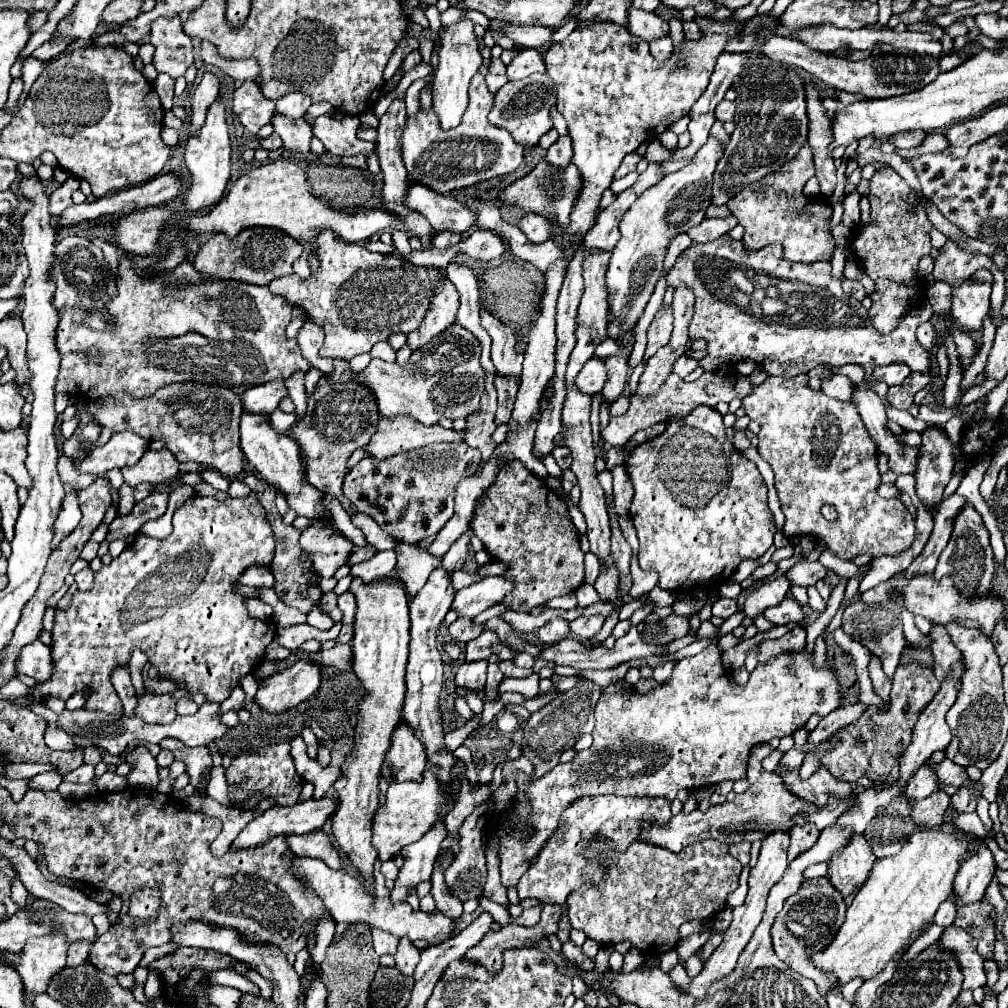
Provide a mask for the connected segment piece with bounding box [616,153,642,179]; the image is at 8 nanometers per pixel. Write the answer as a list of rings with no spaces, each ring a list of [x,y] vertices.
[[[630,153],[630,155],[626,155],[624,161],[622,161],[622,165],[620,165],[618,171],[616,171],[616,179],[628,175],[630,171],[636,171],[636,165],[638,165],[640,159],[642,159],[642,155],[638,155],[638,153]]]

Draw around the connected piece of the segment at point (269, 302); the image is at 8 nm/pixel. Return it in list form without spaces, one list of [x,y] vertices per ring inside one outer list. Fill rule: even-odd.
[[[122,257],[118,269],[118,295],[108,307],[108,311],[114,315],[112,323],[106,323],[96,311],[64,309],[60,313],[58,351],[62,355],[62,365],[56,391],[70,395],[80,391],[80,397],[84,399],[100,399],[126,391],[128,395],[140,399],[170,383],[204,381],[228,387],[242,395],[246,389],[262,385],[274,377],[288,379],[296,371],[306,373],[312,369],[310,361],[302,357],[296,339],[286,337],[286,325],[292,318],[292,310],[293,306],[274,295],[268,287],[238,281],[202,281],[202,275],[194,271],[190,261],[184,261],[178,271],[158,277],[158,281],[138,281],[138,273],[132,269],[130,259]],[[188,333],[206,337],[206,343],[174,343],[174,339]]]

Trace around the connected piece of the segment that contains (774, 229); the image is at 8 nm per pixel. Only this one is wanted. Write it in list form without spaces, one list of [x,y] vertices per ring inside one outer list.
[[[804,145],[794,157],[778,169],[776,173],[766,175],[766,191],[760,191],[758,185],[746,187],[738,197],[728,201],[728,209],[744,225],[744,249],[758,251],[770,243],[780,243],[784,249],[784,259],[792,263],[814,263],[814,261],[830,261],[834,253],[834,239],[830,235],[830,217],[832,207],[828,201],[820,201],[816,197],[804,195],[806,181],[814,175],[814,163],[810,147]]]

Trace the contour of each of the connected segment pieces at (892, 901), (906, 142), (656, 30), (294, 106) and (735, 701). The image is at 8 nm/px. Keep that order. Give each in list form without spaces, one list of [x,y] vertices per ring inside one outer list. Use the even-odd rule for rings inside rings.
[[[926,825],[922,833],[912,835],[898,855],[884,857],[874,863],[868,879],[862,883],[852,905],[848,907],[846,921],[828,949],[812,957],[826,973],[838,977],[838,985],[832,991],[840,991],[850,979],[862,975],[864,979],[874,977],[894,957],[894,953],[906,943],[906,937],[922,921],[932,921],[938,905],[950,897],[950,889],[960,865],[960,859],[968,853],[968,843],[974,835],[956,831],[942,833]]]
[[[914,131],[914,133],[898,133],[898,135],[892,135],[892,137],[888,137],[888,141],[894,147],[898,147],[898,149],[912,149],[912,147],[918,147],[924,141],[924,137],[926,137],[926,133]]]
[[[634,7],[628,13],[628,31],[650,43],[658,37],[668,35],[668,23],[654,13],[648,13],[644,9]]]
[[[292,91],[276,101],[276,111],[286,117],[300,119],[306,113],[306,109],[310,107],[310,103],[312,103],[312,99],[308,95],[300,93],[300,91]]]
[[[712,643],[708,645],[704,651],[700,651],[698,655],[694,657],[684,657],[682,661],[678,661],[674,665],[674,671],[672,671],[672,677],[666,681],[666,683],[658,683],[650,693],[646,695],[640,695],[640,693],[634,693],[634,689],[624,689],[624,691],[616,691],[616,693],[602,693],[600,701],[596,703],[596,709],[594,709],[594,717],[596,717],[596,727],[592,731],[592,737],[594,737],[594,743],[590,749],[584,749],[584,751],[578,751],[574,755],[574,759],[570,763],[560,763],[556,765],[550,773],[546,773],[542,779],[530,779],[528,775],[524,773],[518,773],[518,789],[526,793],[526,797],[530,799],[532,803],[532,817],[530,817],[530,823],[534,825],[534,835],[530,839],[522,839],[518,835],[518,829],[514,829],[514,825],[510,825],[506,819],[502,819],[498,825],[496,825],[496,835],[498,835],[498,843],[500,843],[500,873],[502,873],[502,885],[504,887],[512,887],[520,881],[520,877],[528,871],[528,859],[534,857],[542,845],[548,841],[548,837],[556,831],[558,827],[558,819],[562,815],[562,811],[566,809],[566,805],[570,805],[572,801],[580,799],[580,797],[586,797],[586,795],[632,795],[632,797],[666,797],[666,799],[676,799],[676,793],[680,789],[698,789],[698,787],[704,787],[704,785],[716,785],[724,779],[732,779],[732,781],[738,781],[738,779],[744,779],[746,777],[746,765],[748,765],[748,755],[750,755],[750,749],[758,743],[768,743],[770,739],[774,737],[786,737],[786,735],[792,735],[796,729],[800,729],[812,715],[828,715],[832,711],[836,711],[840,705],[842,705],[842,699],[844,699],[844,691],[842,691],[842,685],[838,683],[836,679],[836,673],[832,669],[832,665],[826,661],[826,665],[822,669],[816,669],[814,667],[814,655],[806,655],[806,649],[802,649],[800,653],[782,653],[778,657],[772,657],[768,659],[766,663],[758,663],[756,669],[750,673],[750,681],[746,685],[732,685],[730,683],[730,677],[722,665],[722,653],[720,649]]]

